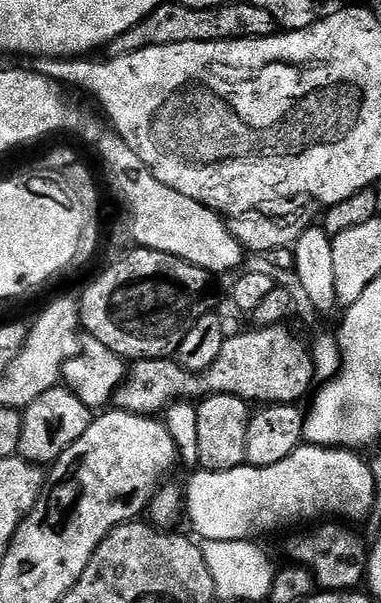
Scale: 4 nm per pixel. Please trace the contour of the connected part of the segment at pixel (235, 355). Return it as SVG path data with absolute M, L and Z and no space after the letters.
M284 324L255 330L237 336L228 335L219 357L205 372L187 371L171 358L136 361L126 381L117 390L114 405L120 411L154 417L179 399L201 400L219 393L229 393L250 402L259 400L261 404L273 404L276 398L288 398L290 403L298 403L297 394L305 388L307 380L311 379L309 376L285 376L285 366L291 366L289 362L293 354L297 354L295 338L293 342L289 340L292 329Z

